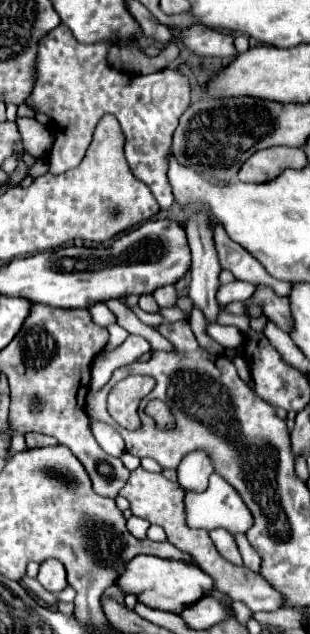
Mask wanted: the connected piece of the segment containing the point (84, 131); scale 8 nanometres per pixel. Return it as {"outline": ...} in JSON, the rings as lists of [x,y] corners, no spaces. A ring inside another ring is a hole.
{"outline":[[[60,24],[40,42],[34,64],[34,88],[26,104],[34,112],[42,112],[56,122],[56,138],[48,152],[48,172],[62,174],[76,168],[92,142],[92,134],[102,116],[112,114],[122,126],[126,144],[126,162],[136,178],[146,182],[162,210],[174,204],[166,178],[172,134],[180,116],[190,106],[188,78],[178,70],[164,68],[149,75],[128,74],[112,68],[106,60],[114,38],[98,44],[82,44],[74,40],[70,28]]]}

